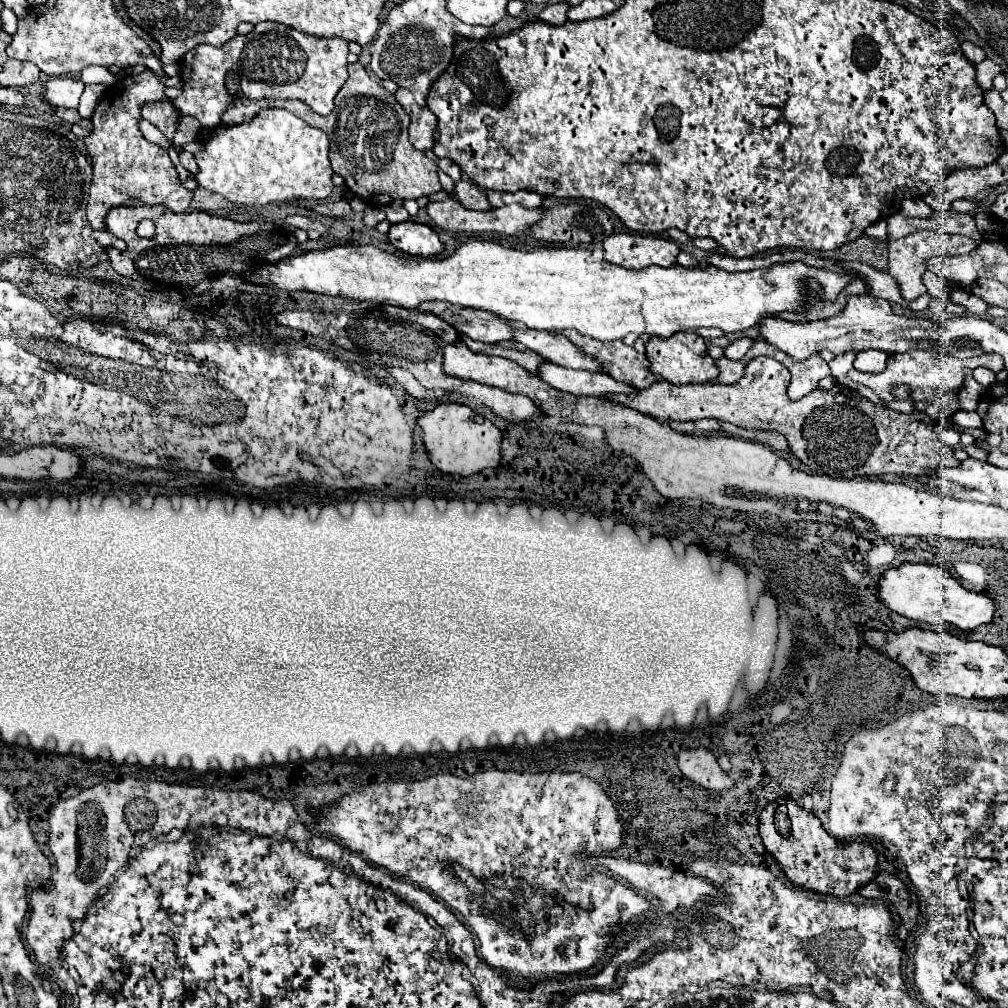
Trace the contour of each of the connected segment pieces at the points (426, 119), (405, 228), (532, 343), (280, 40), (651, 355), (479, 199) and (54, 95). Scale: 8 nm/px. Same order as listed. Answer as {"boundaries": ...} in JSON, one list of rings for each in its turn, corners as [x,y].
{"boundaries":[[[[399,89],[395,93],[395,97],[411,117],[409,131],[411,131],[411,143],[415,143],[415,149],[419,149],[419,151],[433,149],[435,135],[437,135],[435,133],[437,131],[437,123],[435,123],[437,117],[427,107],[419,107],[415,103],[415,99],[411,97],[411,93],[405,89]]],[[[403,221],[403,223],[391,225],[389,241],[397,249],[401,249],[409,255],[433,257],[443,251],[443,243],[441,243],[439,235],[429,225],[415,223],[415,221]]],[[[507,321],[507,325],[511,327],[513,339],[517,343],[523,343],[533,353],[541,355],[543,359],[547,359],[555,365],[575,367],[575,369],[585,369],[585,371],[601,371],[601,365],[597,363],[595,357],[577,351],[577,347],[561,335],[531,331],[531,329],[523,327],[523,323],[517,323],[517,321],[511,321],[511,323]]],[[[263,21],[257,23],[255,29],[249,35],[235,35],[221,47],[213,45],[199,45],[191,49],[183,59],[181,59],[181,77],[183,77],[183,95],[175,99],[175,105],[181,109],[183,115],[191,115],[199,119],[199,123],[207,129],[215,129],[221,122],[223,112],[232,106],[234,96],[227,92],[225,87],[225,77],[229,71],[239,75],[239,91],[237,99],[249,99],[249,101],[259,101],[259,99],[301,99],[309,107],[313,107],[315,113],[327,115],[333,109],[333,99],[339,93],[339,89],[347,81],[347,41],[339,37],[315,37],[307,33],[299,33],[297,29],[291,29],[283,23],[275,21]]],[[[675,333],[667,339],[651,337],[645,343],[645,355],[651,363],[651,371],[673,385],[691,385],[691,383],[713,383],[719,377],[717,363],[707,353],[707,343],[697,333]]],[[[457,181],[451,195],[467,209],[475,209],[475,211],[485,211],[485,209],[491,209],[487,197],[485,197],[485,191],[479,189],[475,183],[471,181]]],[[[57,77],[49,79],[45,83],[45,101],[57,107],[77,107],[79,97],[83,95],[85,83],[81,79],[71,79],[71,77]]]]}

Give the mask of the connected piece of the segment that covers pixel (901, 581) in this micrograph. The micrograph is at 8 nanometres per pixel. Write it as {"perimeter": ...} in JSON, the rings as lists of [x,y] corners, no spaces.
{"perimeter":[[[903,563],[897,569],[889,569],[879,581],[879,591],[887,607],[899,615],[923,621],[927,625],[953,623],[959,629],[973,631],[979,625],[991,623],[997,613],[997,601],[993,597],[963,587],[953,575],[937,565],[927,563]]]}

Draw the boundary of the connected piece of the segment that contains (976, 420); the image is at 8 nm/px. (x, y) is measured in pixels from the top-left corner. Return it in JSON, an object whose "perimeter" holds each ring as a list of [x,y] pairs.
{"perimeter":[[[957,411],[953,415],[953,421],[959,423],[961,427],[975,427],[975,429],[983,429],[981,417],[977,411]]]}

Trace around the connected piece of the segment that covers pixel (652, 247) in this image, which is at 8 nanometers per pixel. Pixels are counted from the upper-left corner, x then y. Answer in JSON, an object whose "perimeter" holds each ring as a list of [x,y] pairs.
{"perimeter":[[[613,233],[603,241],[605,261],[625,269],[645,269],[651,265],[669,267],[677,261],[675,241],[645,237],[639,233]]]}

